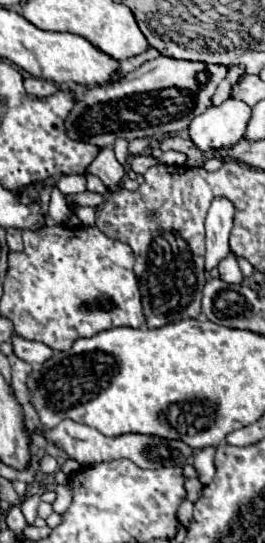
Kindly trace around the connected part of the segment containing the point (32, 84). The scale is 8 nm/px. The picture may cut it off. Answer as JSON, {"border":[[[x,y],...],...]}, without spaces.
{"border":[[[28,77],[24,81],[24,87],[30,95],[36,95],[36,97],[48,97],[52,93],[56,93],[56,85],[52,81],[46,81],[46,79],[38,79],[38,77]]]}

